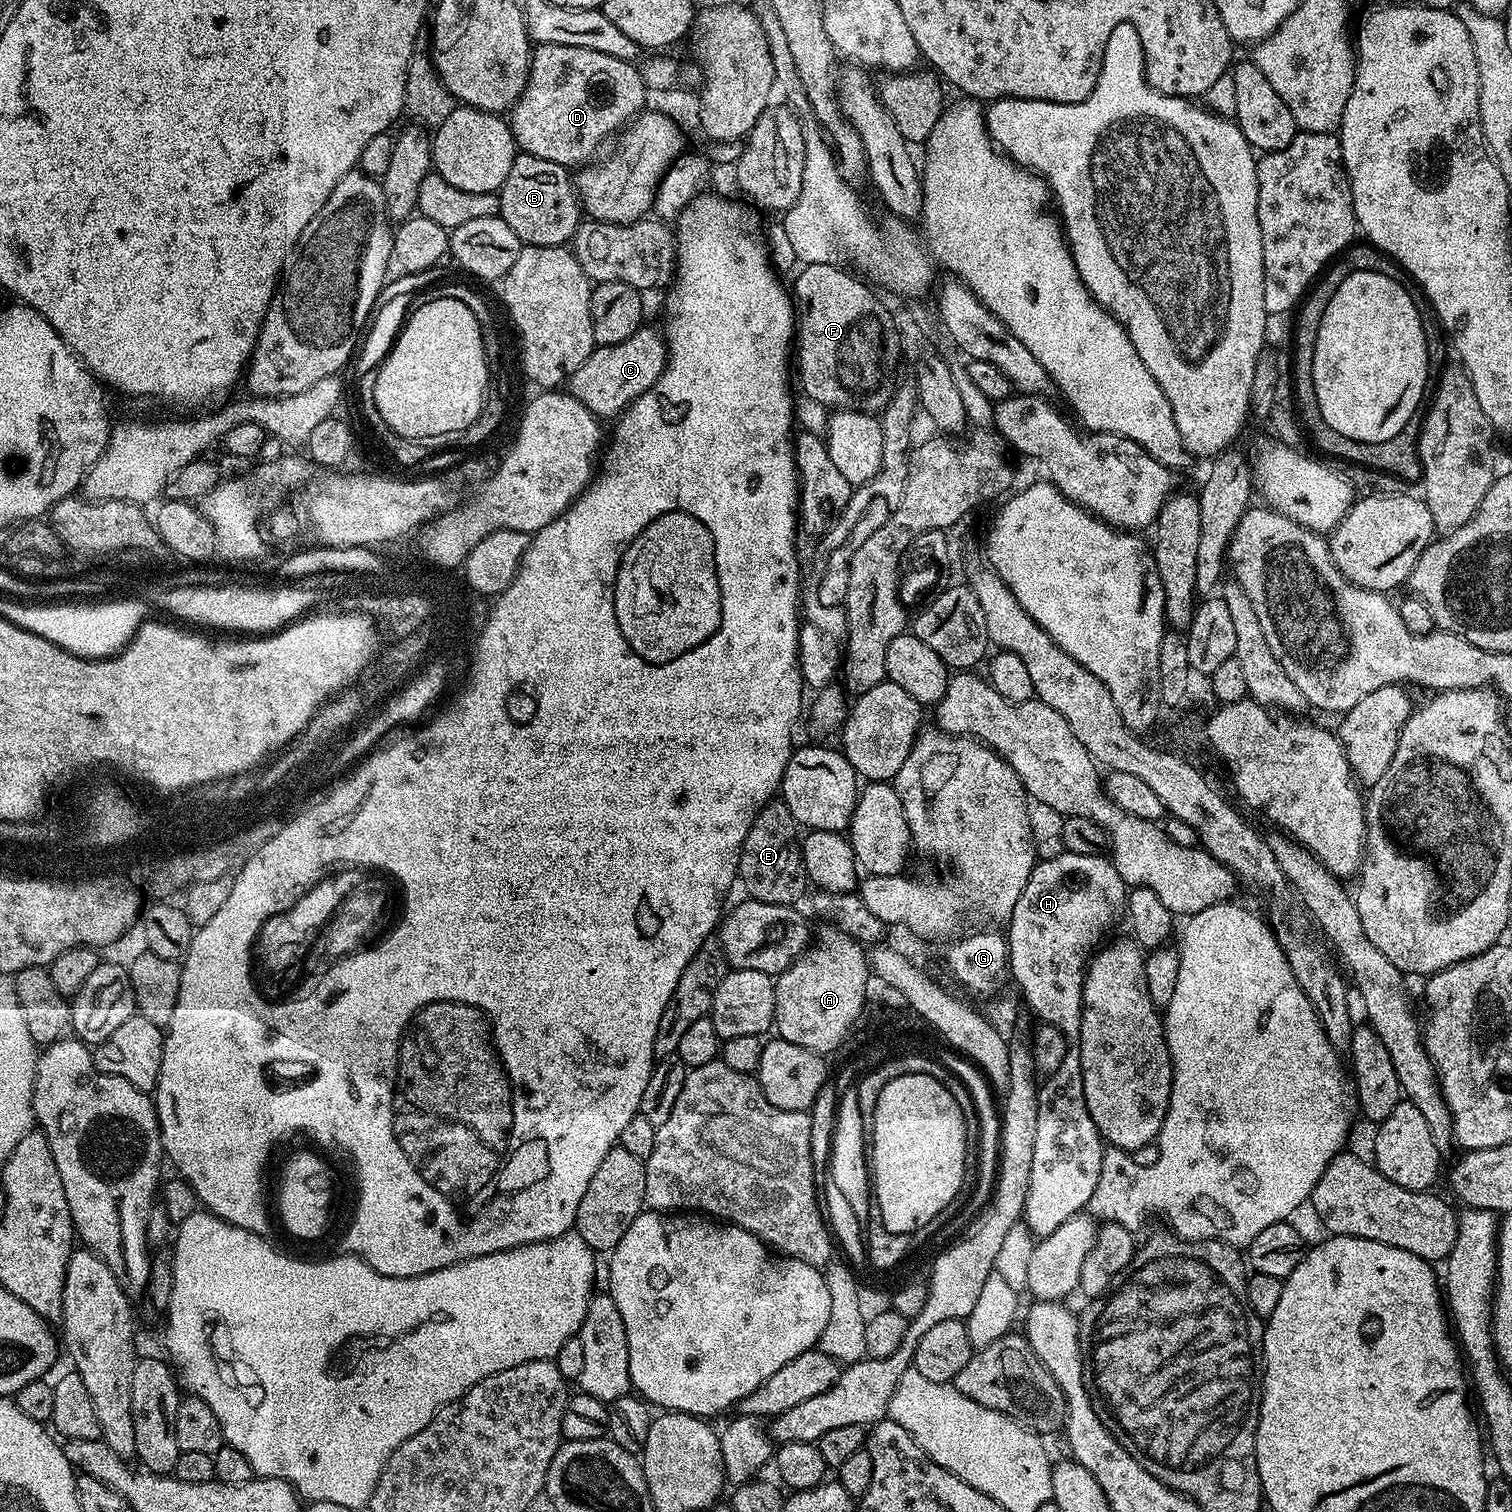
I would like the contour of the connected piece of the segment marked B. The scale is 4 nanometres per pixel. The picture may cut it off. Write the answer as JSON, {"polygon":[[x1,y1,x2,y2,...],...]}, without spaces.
{"polygon":[[520,152,506,174,506,182,499,190,500,214,510,230,524,246,558,248,567,245,574,230,580,225,582,209,574,187,573,177,563,164,546,162,546,158,534,158]]}

